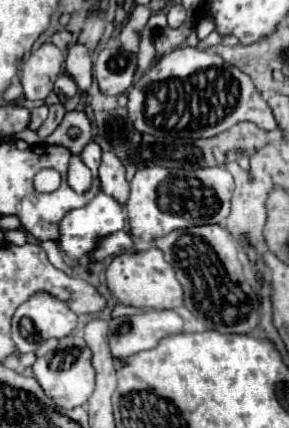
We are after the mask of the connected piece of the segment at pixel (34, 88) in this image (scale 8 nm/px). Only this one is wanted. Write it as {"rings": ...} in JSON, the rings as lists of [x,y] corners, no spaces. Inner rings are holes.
{"rings":[[[42,43],[30,57],[22,63],[22,87],[26,99],[46,99],[54,87],[56,77],[62,71],[64,53],[52,45]]]}

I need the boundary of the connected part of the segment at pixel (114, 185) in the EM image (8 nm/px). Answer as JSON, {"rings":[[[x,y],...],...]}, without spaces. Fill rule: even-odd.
{"rings":[[[110,151],[102,155],[100,183],[102,183],[102,193],[112,195],[118,203],[126,205],[126,201],[128,201],[126,167],[124,167],[124,163],[122,163],[114,153],[110,153]]]}

